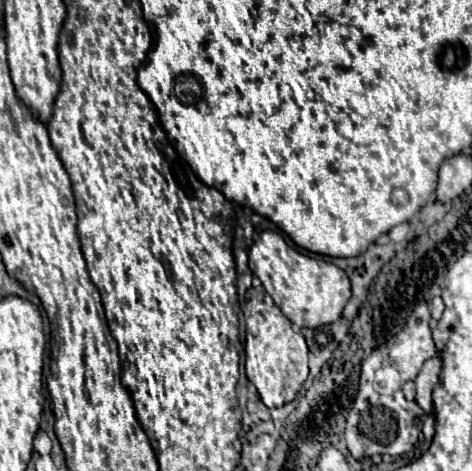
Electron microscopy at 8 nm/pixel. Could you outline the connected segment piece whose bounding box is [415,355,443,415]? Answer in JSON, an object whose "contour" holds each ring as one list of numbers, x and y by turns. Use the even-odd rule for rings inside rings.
{"contour":[[439,355,431,357,425,361,419,377,415,379,415,385,417,385,417,405,425,411,425,415,431,415,433,413,433,403,431,403,431,389,437,385,439,381,439,373,441,373,441,359]]}

